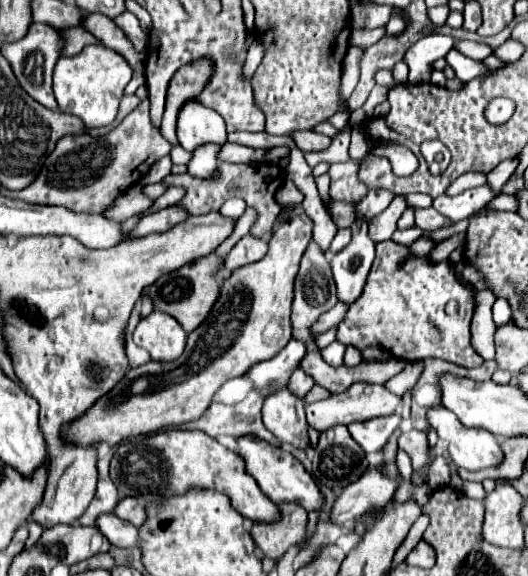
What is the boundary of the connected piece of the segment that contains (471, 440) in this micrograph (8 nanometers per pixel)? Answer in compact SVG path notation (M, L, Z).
M442 406L428 410L428 420L430 420L430 426L438 432L438 438L448 442L448 452L450 452L450 456L452 456L452 460L454 460L454 464L458 468L478 472L478 470L502 464L502 450L500 450L498 436L490 434L488 430L462 426L462 422L458 422L458 418L454 418L454 412L450 412L450 410L442 408Z

